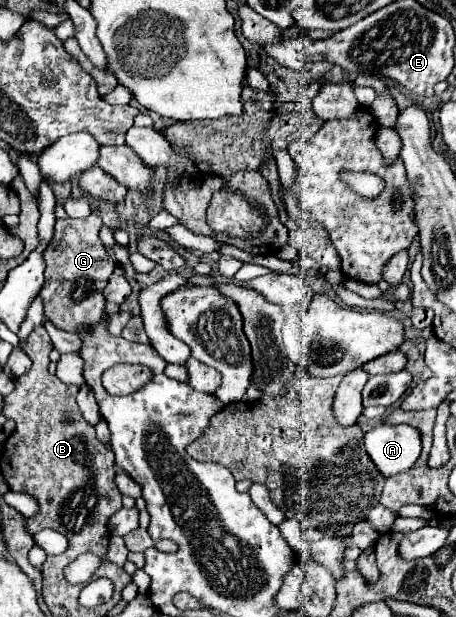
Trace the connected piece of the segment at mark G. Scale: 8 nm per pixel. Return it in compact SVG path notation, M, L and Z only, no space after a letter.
M90 214L84 220L62 218L56 220L54 238L44 250L44 286L40 290L40 298L44 300L44 310L50 322L66 332L74 332L86 328L90 324L100 322L106 306L104 288L116 262L110 258L108 250L98 240L98 230L102 226L102 218Z

